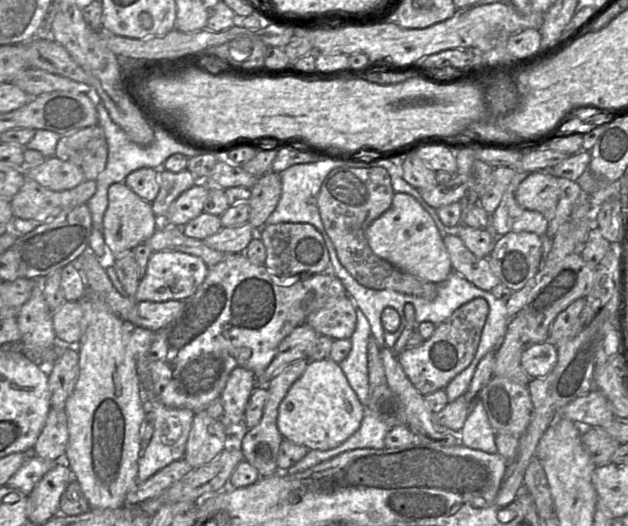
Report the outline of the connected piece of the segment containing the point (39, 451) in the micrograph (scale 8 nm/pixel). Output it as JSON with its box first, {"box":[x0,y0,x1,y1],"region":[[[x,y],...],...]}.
{"box":[32,408,69,460],"region":[[[51,408],[44,427],[33,447],[32,454],[39,458],[57,460],[65,456],[69,432],[65,408]]]}

